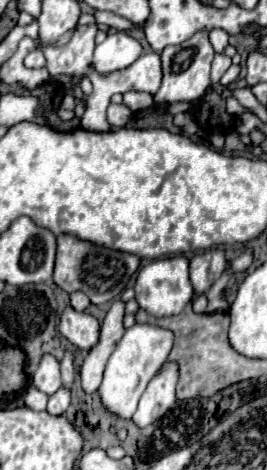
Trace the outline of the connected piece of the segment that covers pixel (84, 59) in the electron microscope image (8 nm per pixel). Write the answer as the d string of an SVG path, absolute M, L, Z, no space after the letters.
M78 26L68 44L58 48L44 48L46 68L48 72L54 72L52 80L56 80L60 74L68 76L88 74L88 68L92 64L96 32L98 32L96 26Z

